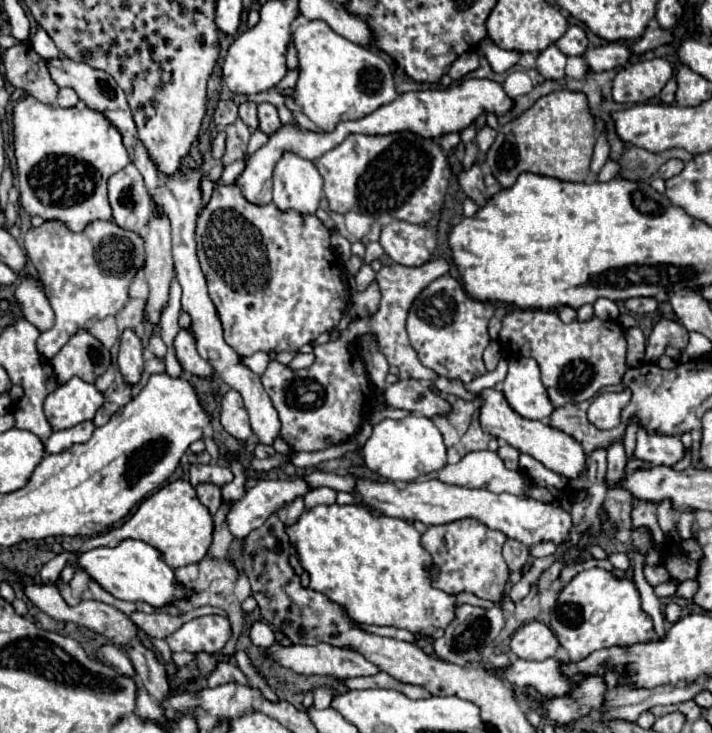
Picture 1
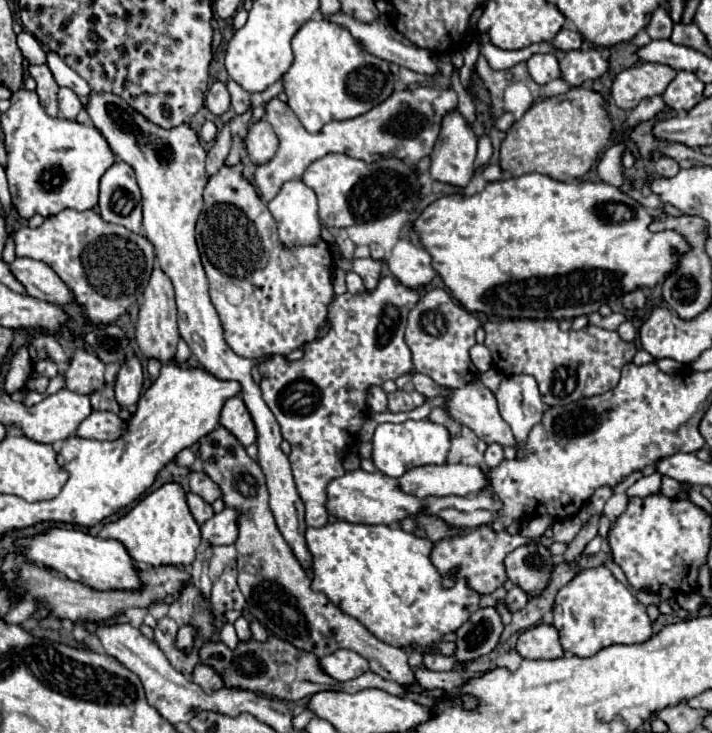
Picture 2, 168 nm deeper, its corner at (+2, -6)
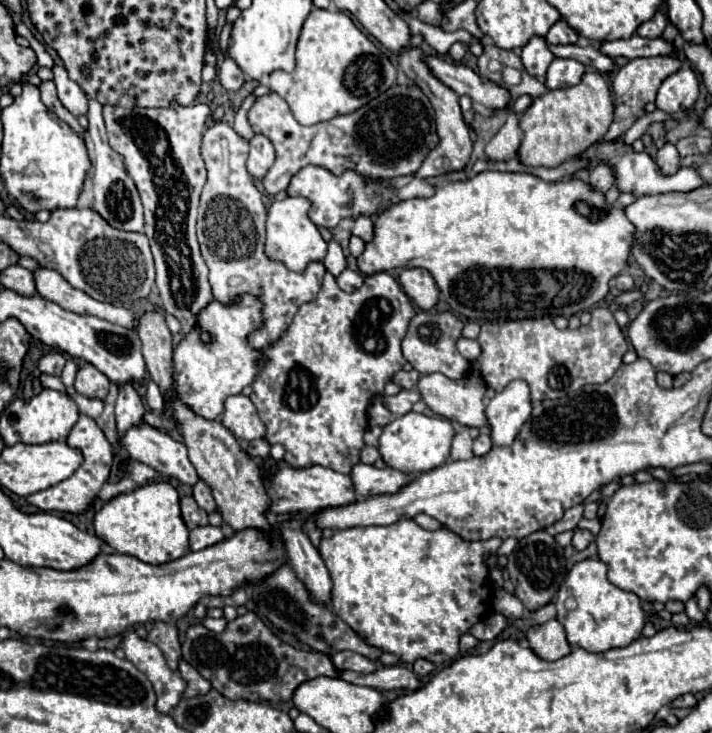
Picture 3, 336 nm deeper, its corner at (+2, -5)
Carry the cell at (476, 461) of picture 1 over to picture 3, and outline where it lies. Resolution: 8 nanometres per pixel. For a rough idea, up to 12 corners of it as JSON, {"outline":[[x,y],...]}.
{"outline":[[357,463],[349,475],[357,499],[395,493],[407,475]]}

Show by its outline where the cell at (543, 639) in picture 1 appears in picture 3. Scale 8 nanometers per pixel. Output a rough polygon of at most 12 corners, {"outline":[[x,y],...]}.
{"outline":[[557,619],[527,631],[529,647],[543,659],[565,657],[571,647]]}

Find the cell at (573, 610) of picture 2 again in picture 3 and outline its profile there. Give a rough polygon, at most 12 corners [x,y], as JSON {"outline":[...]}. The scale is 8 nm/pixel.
{"outline":[[595,557],[573,565],[553,603],[573,649],[627,647],[641,599]]}

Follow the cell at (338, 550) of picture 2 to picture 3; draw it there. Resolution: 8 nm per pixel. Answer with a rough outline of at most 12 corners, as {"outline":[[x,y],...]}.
{"outline":[[335,531],[331,609],[411,665],[459,655],[503,539]]}

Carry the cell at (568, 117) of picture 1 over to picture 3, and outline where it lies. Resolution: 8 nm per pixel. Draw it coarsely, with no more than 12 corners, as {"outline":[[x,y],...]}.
{"outline":[[603,75],[543,93],[521,115],[521,163],[557,167],[603,139]]}

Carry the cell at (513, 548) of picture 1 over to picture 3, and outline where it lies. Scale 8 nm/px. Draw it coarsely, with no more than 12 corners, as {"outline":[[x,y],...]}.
{"outline":[[547,531],[523,537],[507,559],[517,599],[545,607],[567,575]]}

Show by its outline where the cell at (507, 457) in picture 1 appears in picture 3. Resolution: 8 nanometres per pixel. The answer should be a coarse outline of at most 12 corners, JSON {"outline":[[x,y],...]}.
{"outline":[[487,429],[473,439],[473,455],[485,455],[491,449]]}

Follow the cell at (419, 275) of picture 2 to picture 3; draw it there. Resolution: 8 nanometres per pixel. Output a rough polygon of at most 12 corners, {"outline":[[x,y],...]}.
{"outline":[[403,269],[399,283],[423,311],[439,301],[425,269]]}

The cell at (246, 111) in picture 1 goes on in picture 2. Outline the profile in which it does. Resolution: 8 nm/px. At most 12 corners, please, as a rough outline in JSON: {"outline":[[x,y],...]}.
{"outline":[[229,80],[231,108],[245,114],[251,106],[251,94]]}

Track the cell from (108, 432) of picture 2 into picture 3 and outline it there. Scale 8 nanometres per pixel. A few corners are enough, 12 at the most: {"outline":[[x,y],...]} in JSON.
{"outline":[[145,423],[119,441],[141,461],[189,487],[199,475],[187,447]]}

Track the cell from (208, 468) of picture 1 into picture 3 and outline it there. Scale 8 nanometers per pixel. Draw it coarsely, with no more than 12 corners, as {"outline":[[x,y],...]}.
{"outline":[[197,481],[193,497],[207,513],[217,511],[213,493],[205,481]]}

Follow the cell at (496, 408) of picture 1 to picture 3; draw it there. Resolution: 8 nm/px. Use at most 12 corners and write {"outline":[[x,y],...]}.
{"outline":[[421,375],[427,407],[467,427],[485,427],[485,381]]}

